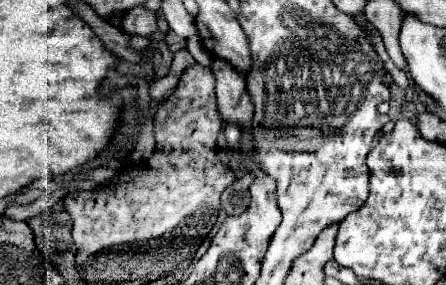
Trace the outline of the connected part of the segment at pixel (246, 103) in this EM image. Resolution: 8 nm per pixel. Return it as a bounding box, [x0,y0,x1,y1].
[212,58,252,132]

